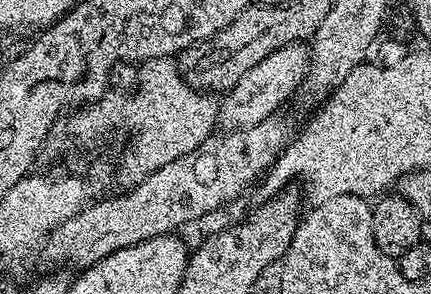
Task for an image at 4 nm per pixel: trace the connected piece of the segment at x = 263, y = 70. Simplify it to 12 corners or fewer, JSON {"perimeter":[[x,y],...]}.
{"perimeter":[[306,42],[275,50],[222,96],[226,130],[276,114],[311,68]]}

